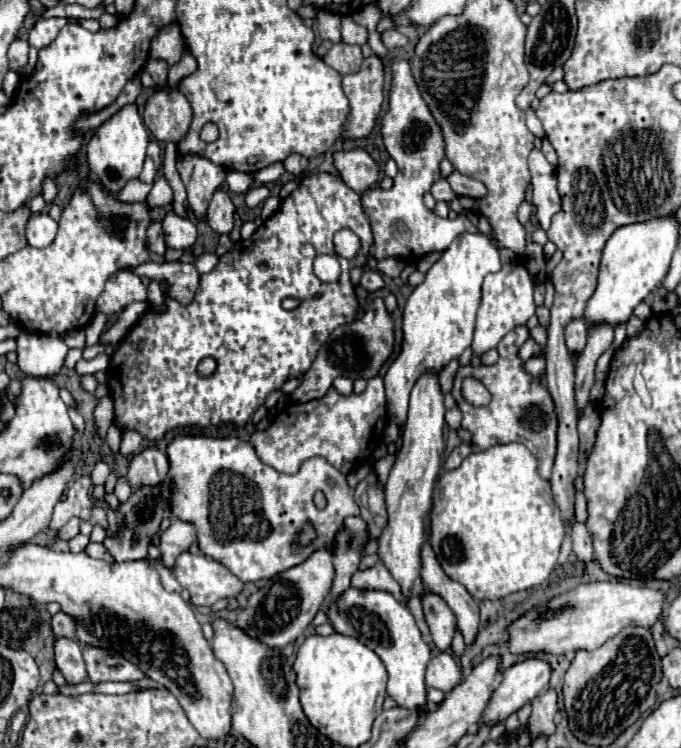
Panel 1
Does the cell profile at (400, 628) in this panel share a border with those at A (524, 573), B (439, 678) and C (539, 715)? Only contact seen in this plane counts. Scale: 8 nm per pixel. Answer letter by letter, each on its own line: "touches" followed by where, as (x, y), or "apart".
A: apart
B: touches (425, 670)
C: apart

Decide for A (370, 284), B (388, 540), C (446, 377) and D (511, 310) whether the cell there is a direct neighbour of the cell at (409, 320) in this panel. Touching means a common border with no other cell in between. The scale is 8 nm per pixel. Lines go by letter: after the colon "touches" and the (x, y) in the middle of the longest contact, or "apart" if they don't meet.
A: apart
B: touches (411, 390)
C: touches (447, 363)
D: touches (480, 301)

